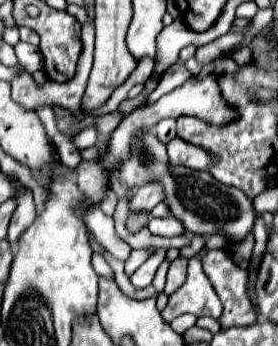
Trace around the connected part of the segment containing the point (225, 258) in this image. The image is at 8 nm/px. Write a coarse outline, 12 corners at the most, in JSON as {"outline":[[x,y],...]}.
{"outline":[[224,249],[208,251],[202,267],[224,305],[222,329],[254,325],[248,273]]}

